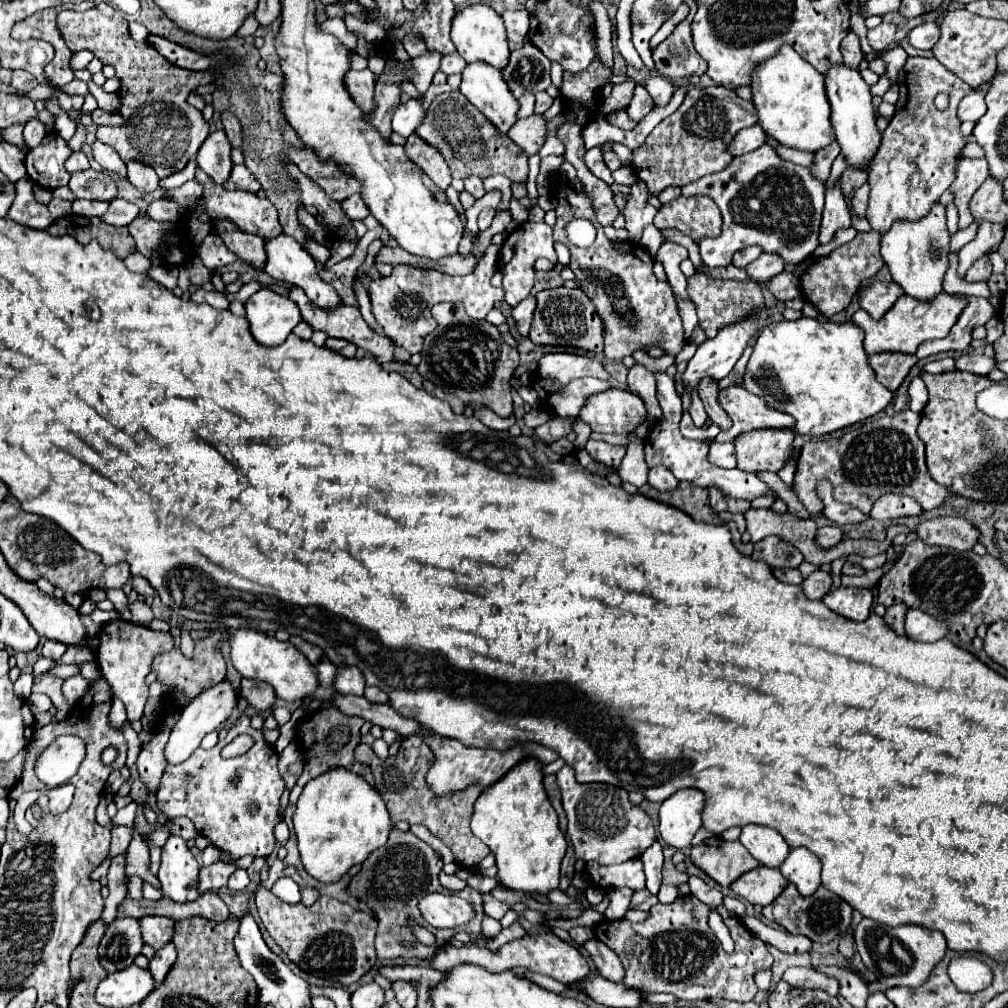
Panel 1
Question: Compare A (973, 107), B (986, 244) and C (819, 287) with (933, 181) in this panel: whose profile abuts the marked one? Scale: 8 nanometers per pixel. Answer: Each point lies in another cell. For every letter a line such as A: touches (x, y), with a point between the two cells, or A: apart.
A: touches (958, 106)
B: apart
C: touches (876, 231)

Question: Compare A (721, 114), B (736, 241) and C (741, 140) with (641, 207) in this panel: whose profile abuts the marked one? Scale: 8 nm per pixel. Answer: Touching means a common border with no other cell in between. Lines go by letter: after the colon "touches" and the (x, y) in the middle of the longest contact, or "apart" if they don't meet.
A: touches (646, 185)
B: apart
C: apart

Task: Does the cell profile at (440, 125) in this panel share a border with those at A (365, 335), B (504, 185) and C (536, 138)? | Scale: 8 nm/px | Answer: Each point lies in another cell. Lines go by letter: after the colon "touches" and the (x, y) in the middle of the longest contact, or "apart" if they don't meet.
A: apart
B: touches (500, 174)
C: touches (517, 144)

